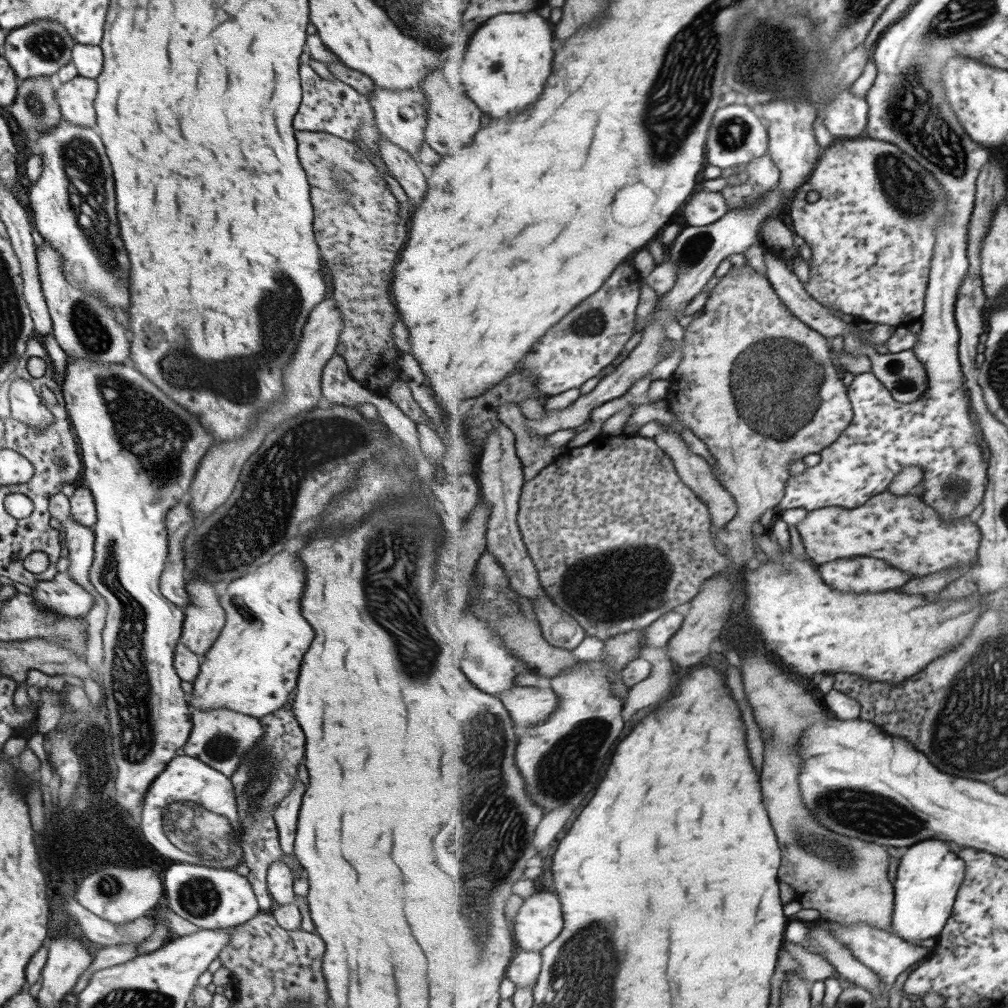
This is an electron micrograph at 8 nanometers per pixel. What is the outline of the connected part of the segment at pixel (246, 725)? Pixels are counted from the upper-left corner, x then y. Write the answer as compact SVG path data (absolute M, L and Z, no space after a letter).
M226 708L193 709L191 720L192 727L187 741L183 744L183 753L227 777L233 775L239 762L243 762L243 758L251 753L265 736L265 729L260 725L259 718L239 714Z

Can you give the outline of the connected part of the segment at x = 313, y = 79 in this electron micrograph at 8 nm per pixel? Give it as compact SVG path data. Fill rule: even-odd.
M307 64L298 65L300 76L301 98L297 112L293 115L292 126L294 131L322 132L353 142L355 132L357 138L378 156L378 140L381 134L374 124L373 111L365 95L357 93L349 85L338 81L327 81L319 77Z

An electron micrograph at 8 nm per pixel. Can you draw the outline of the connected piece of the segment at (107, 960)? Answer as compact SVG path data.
M129 942L125 944L117 944L115 946L102 947L97 950L95 956L89 966L79 975L73 989L69 990L68 994L77 994L81 992L81 987L86 984L90 976L98 970L109 968L127 962L135 957L135 948L141 942Z

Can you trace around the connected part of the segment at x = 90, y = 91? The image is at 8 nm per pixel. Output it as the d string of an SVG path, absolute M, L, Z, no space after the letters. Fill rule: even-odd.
M75 76L67 82L55 85L55 100L60 118L71 125L94 127L96 114L93 108L97 83L92 78Z

